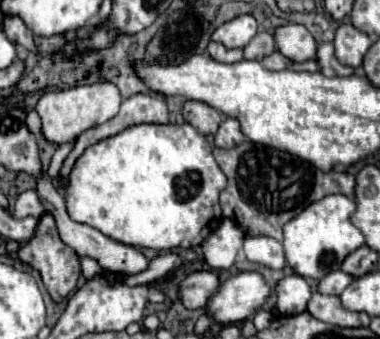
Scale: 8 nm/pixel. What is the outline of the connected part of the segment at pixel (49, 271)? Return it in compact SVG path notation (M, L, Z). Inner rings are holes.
M44 214L40 218L34 238L28 240L28 244L18 250L18 256L20 256L22 262L28 262L32 268L38 268L40 270L42 280L44 280L44 286L46 286L46 290L50 292L50 296L56 302L64 300L70 292L76 290L76 282L80 278L80 258L78 258L78 254L70 246L66 246L60 240L58 230L56 230L56 224L54 224L54 218L50 214Z

